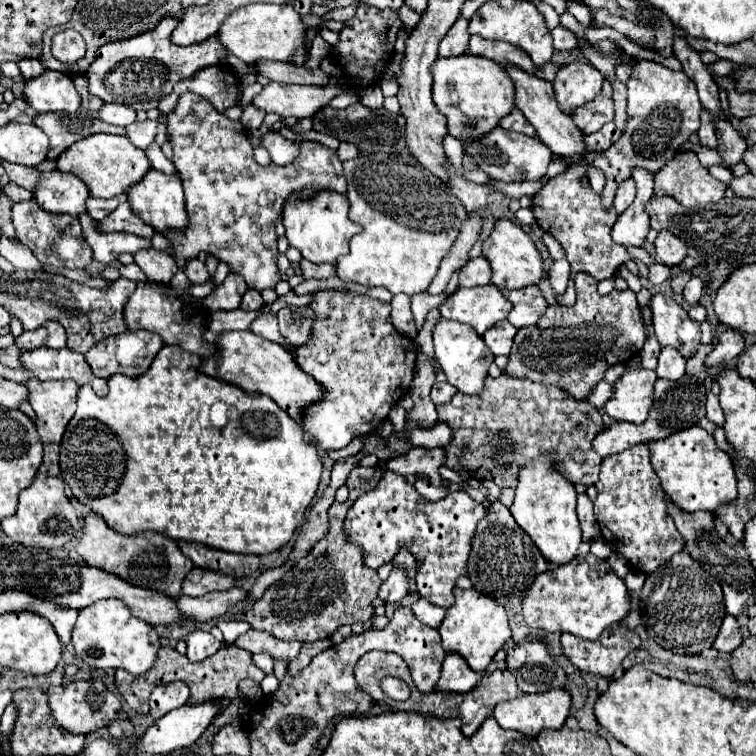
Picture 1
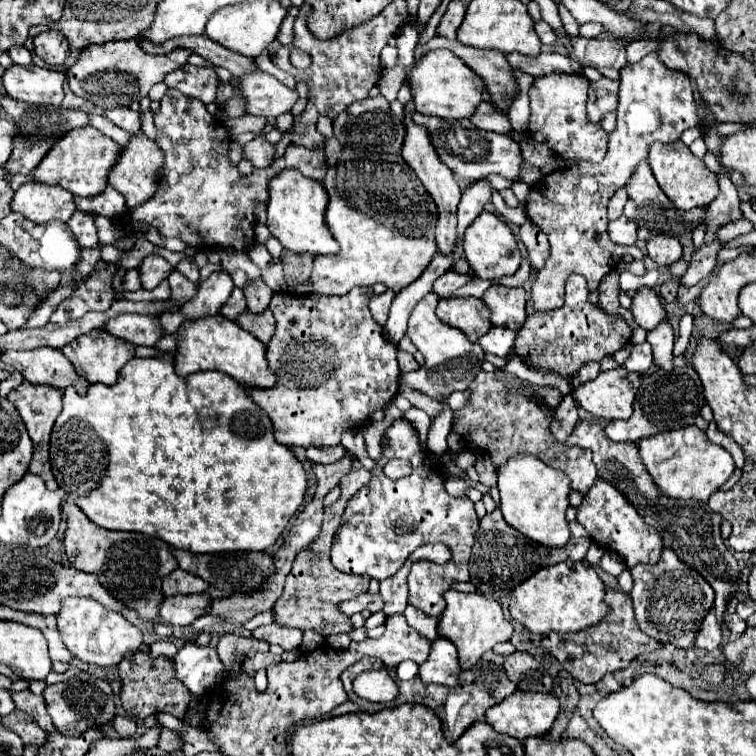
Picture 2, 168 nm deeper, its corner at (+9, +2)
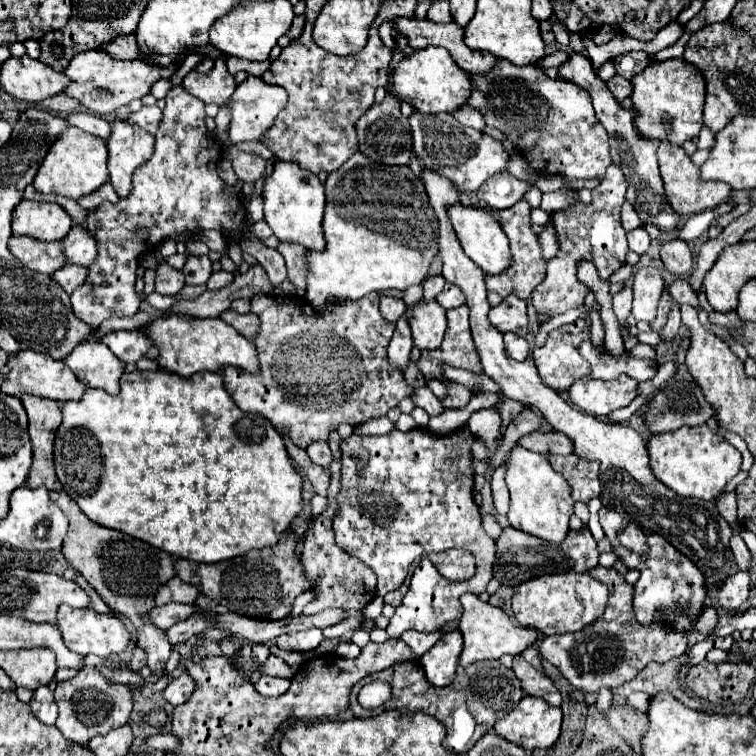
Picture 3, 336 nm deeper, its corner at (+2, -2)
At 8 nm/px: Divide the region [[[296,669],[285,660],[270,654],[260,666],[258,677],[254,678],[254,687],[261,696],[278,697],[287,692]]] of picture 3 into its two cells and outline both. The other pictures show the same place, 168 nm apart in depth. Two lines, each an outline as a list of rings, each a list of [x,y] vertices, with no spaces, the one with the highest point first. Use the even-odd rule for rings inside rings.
[[[270,654],[266,662],[260,666],[258,675],[269,675],[272,677],[283,677],[291,679],[296,669],[288,665],[285,660],[274,654]]]
[[[258,675],[254,678],[254,687],[261,696],[278,697],[287,692],[291,679],[283,677],[272,677],[269,675]]]

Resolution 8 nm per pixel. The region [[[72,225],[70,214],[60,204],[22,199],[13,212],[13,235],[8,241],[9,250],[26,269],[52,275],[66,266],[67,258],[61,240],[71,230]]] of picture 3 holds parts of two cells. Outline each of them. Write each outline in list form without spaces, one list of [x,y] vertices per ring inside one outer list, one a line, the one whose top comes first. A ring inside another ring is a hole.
[[[22,199],[13,212],[13,235],[51,242],[65,238],[72,225],[70,214],[56,202]]]
[[[12,235],[8,246],[15,259],[34,272],[52,275],[67,263],[61,240],[47,242],[27,235]]]

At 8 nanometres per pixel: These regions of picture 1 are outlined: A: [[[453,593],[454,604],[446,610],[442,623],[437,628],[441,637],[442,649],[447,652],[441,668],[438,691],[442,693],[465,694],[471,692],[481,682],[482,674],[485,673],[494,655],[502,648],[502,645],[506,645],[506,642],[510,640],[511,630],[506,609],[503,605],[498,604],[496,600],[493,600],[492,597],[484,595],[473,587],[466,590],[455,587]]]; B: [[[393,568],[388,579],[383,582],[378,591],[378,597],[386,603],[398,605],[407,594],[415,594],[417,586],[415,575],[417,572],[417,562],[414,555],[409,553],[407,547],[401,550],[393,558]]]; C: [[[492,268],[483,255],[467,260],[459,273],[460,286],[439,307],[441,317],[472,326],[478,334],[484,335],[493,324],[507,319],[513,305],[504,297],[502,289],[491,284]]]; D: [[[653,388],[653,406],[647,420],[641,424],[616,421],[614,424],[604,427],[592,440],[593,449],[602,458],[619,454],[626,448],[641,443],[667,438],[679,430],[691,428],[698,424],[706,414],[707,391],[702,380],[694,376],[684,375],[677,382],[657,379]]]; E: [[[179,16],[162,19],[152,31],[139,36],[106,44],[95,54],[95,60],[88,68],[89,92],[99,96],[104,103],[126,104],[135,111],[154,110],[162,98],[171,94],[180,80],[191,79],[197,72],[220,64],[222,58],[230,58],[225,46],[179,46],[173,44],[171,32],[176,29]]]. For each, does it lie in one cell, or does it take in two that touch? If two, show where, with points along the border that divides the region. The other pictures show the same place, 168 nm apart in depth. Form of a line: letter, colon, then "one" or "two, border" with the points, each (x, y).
A: two, border (447, 653), (457, 653), (470, 668), (481, 674)
B: two, border (394, 567), (402, 566), (407, 571), (409, 576), (409, 593)
C: two, border (490, 283), (473, 287), (460, 286)
D: one
E: one

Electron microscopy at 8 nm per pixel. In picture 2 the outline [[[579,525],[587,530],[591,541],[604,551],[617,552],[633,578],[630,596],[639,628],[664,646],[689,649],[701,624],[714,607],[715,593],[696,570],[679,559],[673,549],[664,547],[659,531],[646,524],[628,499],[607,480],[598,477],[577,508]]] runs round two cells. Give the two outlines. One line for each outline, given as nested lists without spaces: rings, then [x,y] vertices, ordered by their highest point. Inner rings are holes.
[[[598,477],[587,491],[577,508],[579,525],[587,530],[591,541],[602,546],[604,551],[617,552],[629,569],[638,564],[655,564],[662,554],[663,539],[659,531],[646,524],[643,517],[628,499],[607,480]]]
[[[668,547],[662,548],[661,558],[655,564],[638,564],[629,572],[633,578],[630,596],[639,628],[664,646],[691,648],[704,617],[714,607],[715,593],[711,585]]]

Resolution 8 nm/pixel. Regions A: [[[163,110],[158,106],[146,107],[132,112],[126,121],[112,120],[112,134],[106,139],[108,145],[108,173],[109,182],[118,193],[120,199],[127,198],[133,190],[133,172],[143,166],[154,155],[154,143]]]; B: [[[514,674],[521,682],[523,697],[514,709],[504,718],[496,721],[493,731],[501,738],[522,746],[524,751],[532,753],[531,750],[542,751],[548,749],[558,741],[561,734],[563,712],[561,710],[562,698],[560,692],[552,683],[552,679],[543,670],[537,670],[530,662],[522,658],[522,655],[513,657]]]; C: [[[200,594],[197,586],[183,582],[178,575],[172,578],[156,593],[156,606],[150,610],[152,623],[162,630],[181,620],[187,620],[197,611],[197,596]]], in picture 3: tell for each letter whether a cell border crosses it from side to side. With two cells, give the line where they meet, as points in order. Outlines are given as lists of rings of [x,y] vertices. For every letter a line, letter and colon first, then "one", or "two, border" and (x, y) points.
A: two, border (125, 122), (133, 126), (137, 125), (154, 135)
B: two, border (524, 694), (536, 695), (545, 699), (551, 705), (560, 707)
C: two, border (194, 604), (173, 601), (156, 606)

